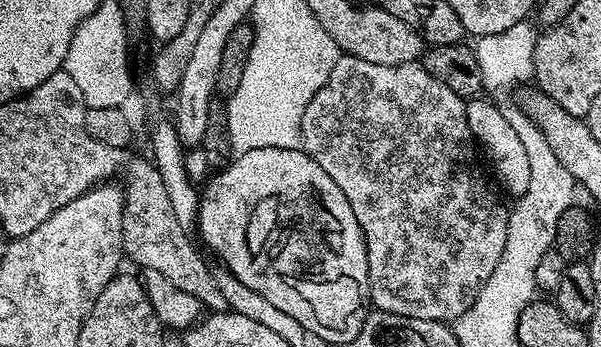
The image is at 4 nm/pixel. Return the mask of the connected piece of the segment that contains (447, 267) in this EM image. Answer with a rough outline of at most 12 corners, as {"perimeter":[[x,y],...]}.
{"perimeter":[[343,54],[301,116],[375,310],[450,323],[505,252],[467,102]]}

